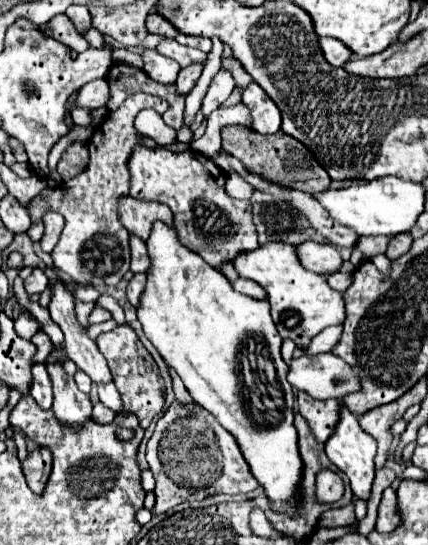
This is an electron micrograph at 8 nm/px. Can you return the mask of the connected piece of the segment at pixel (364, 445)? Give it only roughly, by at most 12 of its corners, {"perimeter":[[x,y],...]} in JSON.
{"perimeter":[[343,402],[327,458],[367,500],[377,442]]}

